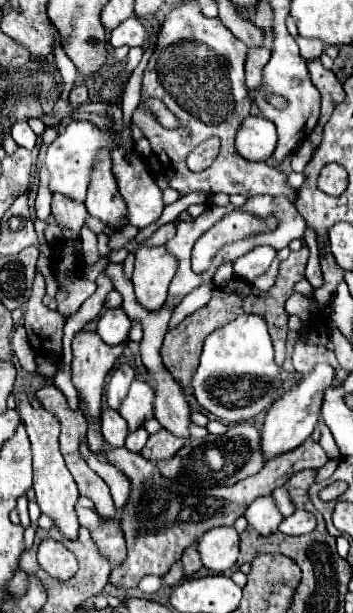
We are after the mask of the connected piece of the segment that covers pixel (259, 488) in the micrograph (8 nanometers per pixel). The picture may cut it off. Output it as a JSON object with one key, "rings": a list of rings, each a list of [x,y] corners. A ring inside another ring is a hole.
{"rings":[[[89,426],[87,438],[89,438],[91,452],[95,452],[99,458],[115,464],[131,480],[133,492],[131,492],[129,504],[119,514],[121,526],[125,532],[125,540],[127,540],[127,558],[119,568],[115,568],[111,572],[111,582],[117,586],[127,586],[127,588],[137,588],[141,578],[145,578],[149,574],[165,576],[171,570],[171,566],[181,560],[183,550],[189,548],[191,544],[195,544],[199,540],[199,536],[203,536],[203,532],[215,528],[215,526],[233,526],[235,520],[245,514],[247,506],[253,500],[257,500],[259,496],[271,494],[277,486],[283,486],[291,474],[305,470],[305,468],[321,468],[329,460],[327,452],[321,448],[321,444],[309,438],[299,448],[293,448],[293,452],[285,452],[279,458],[275,456],[275,460],[269,460],[259,474],[249,476],[243,482],[237,482],[233,486],[209,488],[209,494],[193,492],[193,490],[187,494],[187,490],[171,488],[171,482],[165,480],[159,474],[159,470],[141,454],[127,452],[127,448],[109,448],[109,444],[103,440],[103,436],[99,436],[91,426]],[[175,504],[183,508],[183,514],[169,510],[169,508],[175,508]]]}

